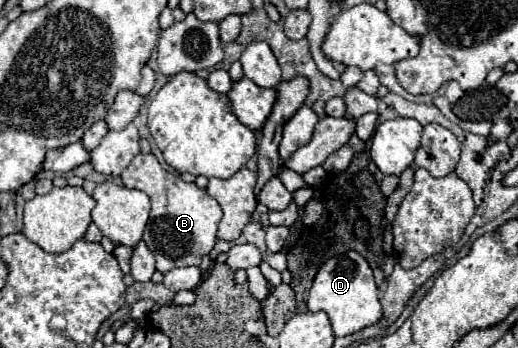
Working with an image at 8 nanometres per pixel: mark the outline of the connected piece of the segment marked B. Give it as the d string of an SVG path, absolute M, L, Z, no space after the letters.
M139 153L121 173L121 181L129 189L139 189L147 193L151 199L151 215L143 233L143 241L155 255L157 269L161 273L167 273L173 267L199 265L201 257L207 255L217 241L215 233L221 221L219 203L195 183L185 183L175 173L165 171L153 153Z

